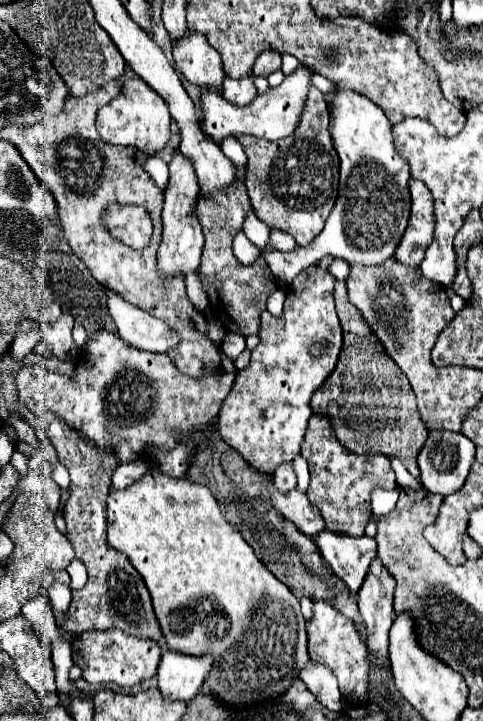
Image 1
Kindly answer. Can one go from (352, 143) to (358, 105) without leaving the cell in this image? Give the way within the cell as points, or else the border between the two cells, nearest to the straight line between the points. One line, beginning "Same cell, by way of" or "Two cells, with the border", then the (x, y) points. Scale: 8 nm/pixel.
Same cell, by way of (348, 142), (353, 121)

